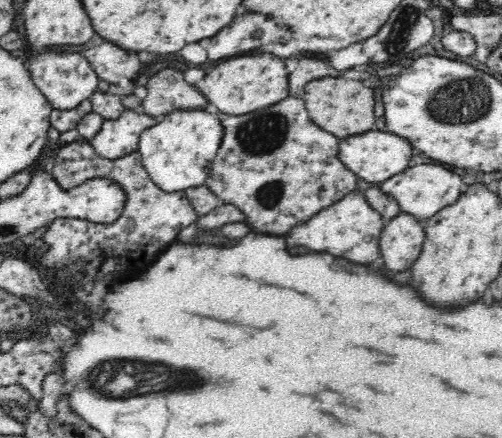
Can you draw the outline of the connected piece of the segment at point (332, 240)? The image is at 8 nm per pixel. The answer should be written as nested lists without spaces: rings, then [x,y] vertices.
[[[354,189],[335,203],[320,209],[307,221],[294,225],[286,234],[288,249],[302,246],[308,250],[332,254],[350,262],[369,265],[381,253],[379,240],[384,228],[382,215],[370,207],[370,203],[359,189]]]

